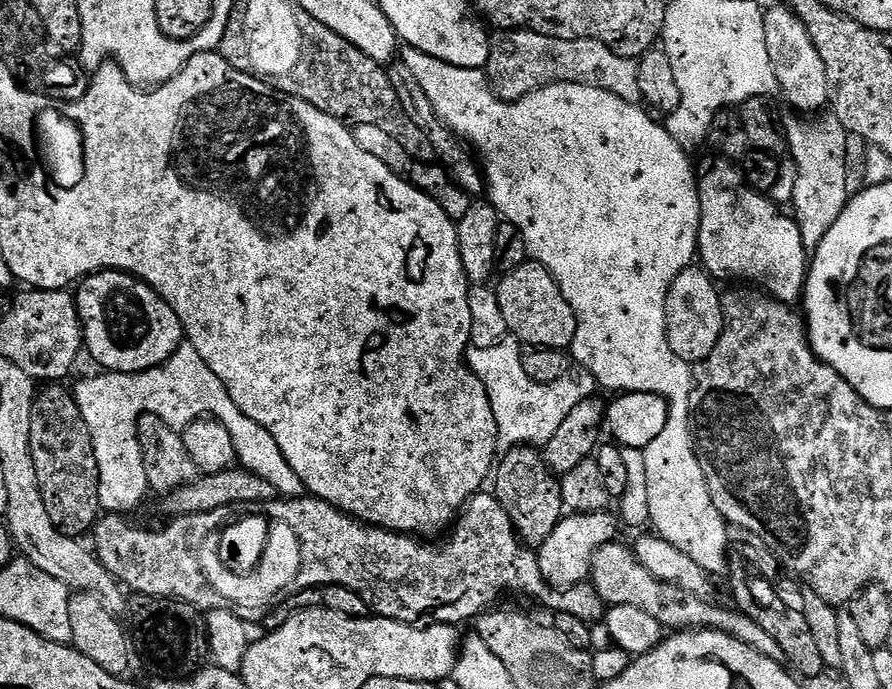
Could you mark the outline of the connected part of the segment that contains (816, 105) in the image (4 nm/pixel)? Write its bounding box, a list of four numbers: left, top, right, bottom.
[764,6,829,114]

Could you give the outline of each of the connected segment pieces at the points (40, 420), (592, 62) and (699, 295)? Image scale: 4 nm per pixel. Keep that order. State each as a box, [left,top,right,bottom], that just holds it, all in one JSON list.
[[30,383,102,538],[486,28,640,104],[666,266,724,366]]

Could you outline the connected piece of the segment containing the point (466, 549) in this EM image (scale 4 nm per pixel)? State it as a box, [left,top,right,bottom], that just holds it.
[286,490,606,626]

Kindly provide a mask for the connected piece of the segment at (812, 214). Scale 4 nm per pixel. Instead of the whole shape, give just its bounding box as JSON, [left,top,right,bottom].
[786,114,850,250]

